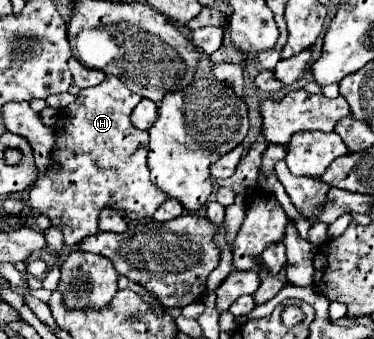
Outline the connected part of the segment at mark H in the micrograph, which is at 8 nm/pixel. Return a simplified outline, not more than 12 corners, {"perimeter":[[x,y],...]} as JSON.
{"perimeter":[[117,76],[59,112],[29,192],[75,246],[105,208],[151,218],[141,102]]}

